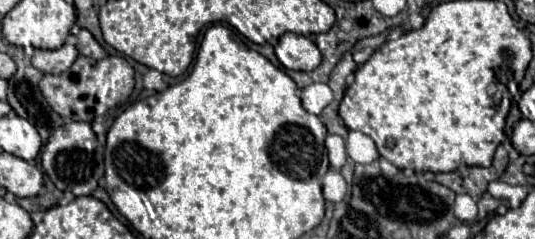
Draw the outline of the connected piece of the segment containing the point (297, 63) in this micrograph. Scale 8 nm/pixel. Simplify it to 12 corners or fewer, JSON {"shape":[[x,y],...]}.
{"shape":[[283,34],[275,46],[289,70],[315,70],[321,52],[313,40]]}

